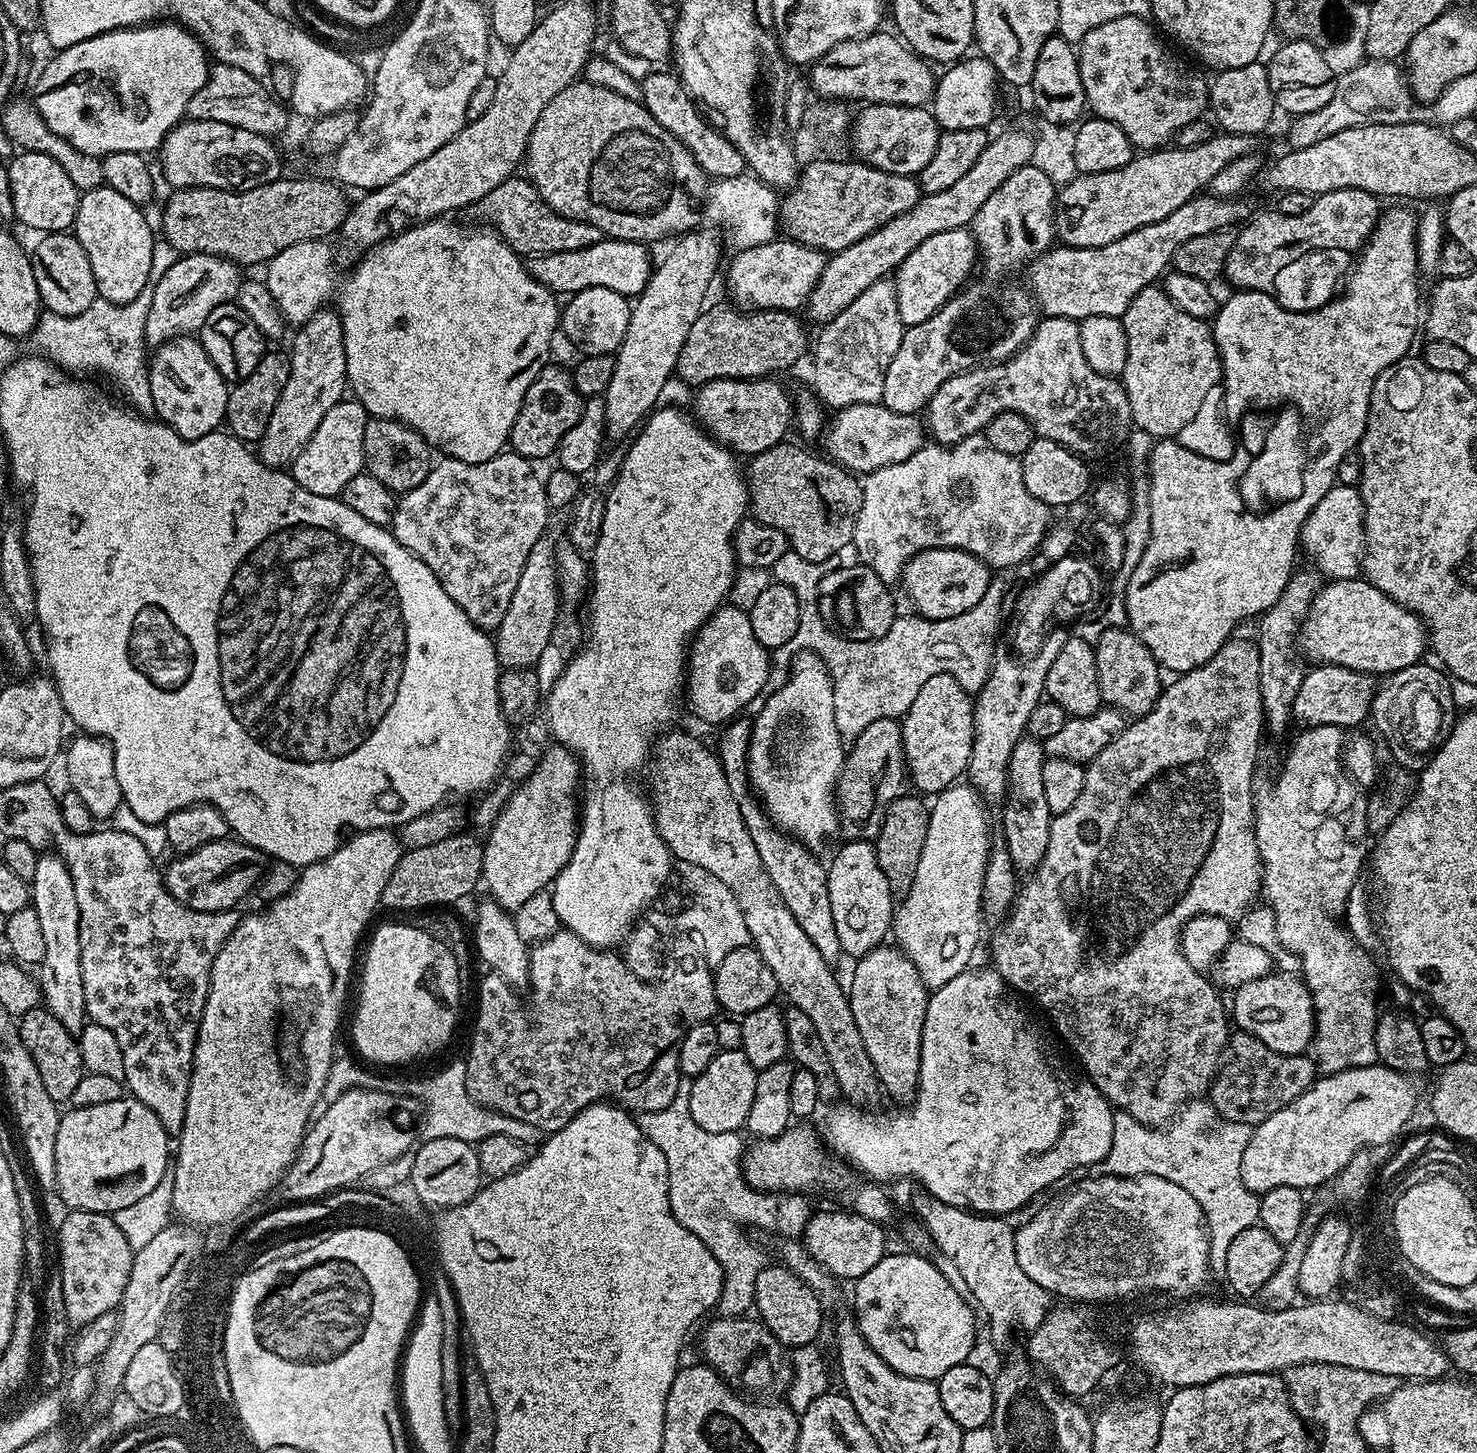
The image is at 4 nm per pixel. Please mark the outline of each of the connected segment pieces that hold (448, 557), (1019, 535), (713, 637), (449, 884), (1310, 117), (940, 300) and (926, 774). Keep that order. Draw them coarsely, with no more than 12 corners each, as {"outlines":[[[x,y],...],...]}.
{"outlines":[[[440,458],[392,535],[495,630],[550,505],[533,461]],[[983,434],[863,477],[851,547],[895,585],[927,548],[1037,555],[1053,509]],[[721,606],[687,649],[686,704],[739,717],[768,680],[747,611]],[[459,834],[405,851],[390,875],[400,910],[470,895],[484,846]],[[1395,61],[1336,78],[1320,110],[1295,116],[1291,151],[1360,125],[1422,123]],[[968,228],[926,238],[894,273],[905,326],[926,322],[969,283]],[[951,672],[902,717],[906,776],[939,794],[967,773],[973,697]]]}

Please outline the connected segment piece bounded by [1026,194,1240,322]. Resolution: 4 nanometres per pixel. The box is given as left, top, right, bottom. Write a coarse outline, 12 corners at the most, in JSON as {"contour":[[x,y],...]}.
{"contour":[[1201,194],[1101,248],[1049,248],[1026,268],[1044,316],[1123,317],[1182,242],[1233,227]]}

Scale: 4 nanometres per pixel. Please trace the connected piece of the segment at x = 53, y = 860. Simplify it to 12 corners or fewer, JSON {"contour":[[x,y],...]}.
{"contour":[[37,858],[30,907],[46,954],[43,1007],[66,1030],[86,1023],[80,915],[66,862]]}

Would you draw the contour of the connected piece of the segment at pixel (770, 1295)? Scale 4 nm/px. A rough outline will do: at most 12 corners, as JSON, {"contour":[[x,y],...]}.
{"contour":[[765,1266],[755,1315],[791,1350],[824,1324],[821,1297],[798,1274]]}

